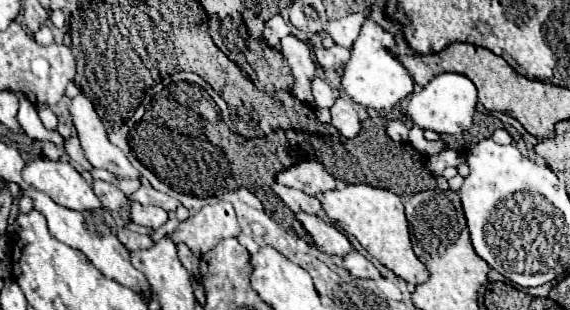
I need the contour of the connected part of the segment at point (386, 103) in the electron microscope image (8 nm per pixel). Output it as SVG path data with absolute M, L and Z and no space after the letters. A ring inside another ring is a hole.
M369 16L365 20L363 28L365 30L361 32L359 42L355 42L351 48L351 58L345 64L341 88L349 98L353 98L357 104L361 104L365 108L389 110L413 92L413 78L407 72L407 68L399 60L395 60L395 56L389 54L389 50L387 50L387 44L391 44L393 36L391 34L387 36L383 30L379 30L379 26L373 24Z

